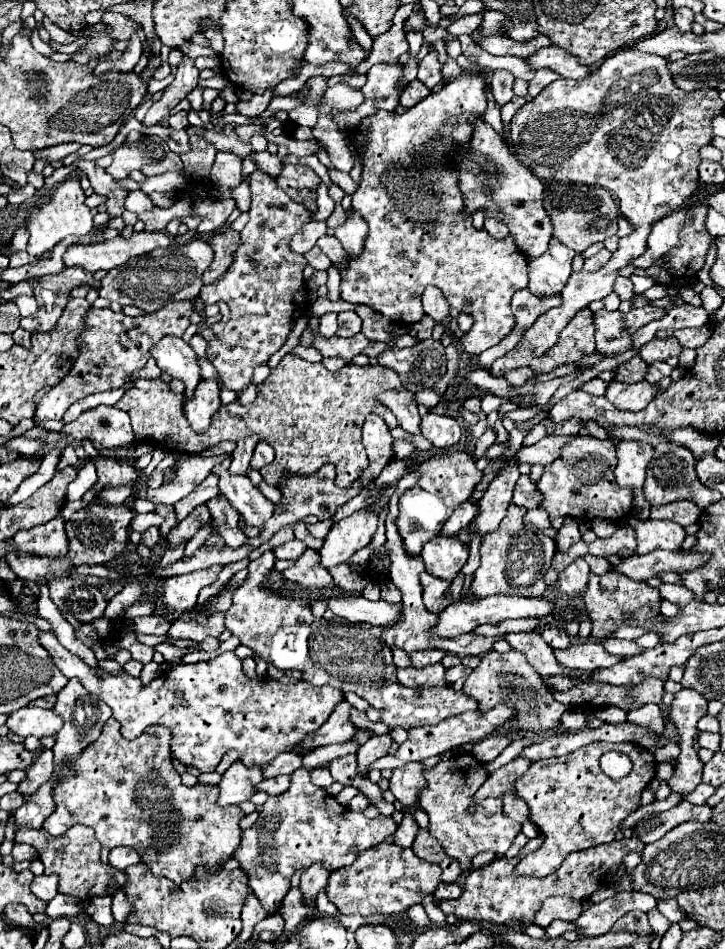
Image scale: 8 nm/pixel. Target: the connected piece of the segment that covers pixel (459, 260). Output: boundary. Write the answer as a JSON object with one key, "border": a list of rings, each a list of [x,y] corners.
{"border":[[[465,72],[465,76],[459,76],[447,84],[443,84],[441,88],[433,90],[427,98],[423,98],[419,104],[415,104],[413,108],[405,110],[405,112],[375,112],[367,118],[363,118],[357,126],[357,132],[363,134],[367,138],[367,144],[365,144],[365,154],[361,154],[361,164],[363,164],[363,180],[357,188],[357,192],[353,194],[353,212],[361,214],[363,220],[367,222],[369,226],[369,232],[367,232],[367,238],[365,238],[365,248],[363,252],[353,258],[345,268],[341,268],[341,298],[347,300],[347,302],[355,302],[355,304],[367,304],[371,306],[375,312],[391,318],[393,322],[397,324],[415,324],[415,320],[421,320],[425,316],[423,312],[423,304],[421,304],[421,296],[423,296],[423,290],[431,284],[431,286],[437,286],[449,300],[451,308],[455,308],[457,312],[461,310],[467,310],[471,316],[473,316],[473,328],[461,338],[461,346],[467,354],[473,354],[473,356],[479,356],[481,352],[485,352],[487,348],[499,344],[513,328],[515,324],[515,318],[513,318],[513,312],[511,312],[511,296],[521,290],[521,288],[527,288],[527,256],[523,256],[523,252],[519,248],[515,248],[515,242],[513,242],[513,236],[505,236],[503,240],[497,240],[493,238],[485,228],[477,230],[473,226],[473,218],[463,214],[463,208],[465,208],[465,200],[463,200],[463,192],[459,190],[459,170],[455,166],[449,164],[449,146],[467,146],[471,140],[471,132],[473,132],[473,122],[471,118],[479,118],[487,112],[487,76],[481,74],[481,72]]]}

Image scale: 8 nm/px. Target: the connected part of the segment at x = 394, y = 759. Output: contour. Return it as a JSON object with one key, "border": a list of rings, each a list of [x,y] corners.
{"border":[[[497,704],[493,710],[485,712],[483,716],[475,710],[475,712],[463,712],[459,716],[451,716],[451,718],[445,718],[443,722],[435,724],[435,726],[419,726],[419,728],[411,728],[409,730],[409,738],[399,746],[399,750],[395,752],[395,756],[383,756],[379,760],[375,760],[371,764],[371,768],[377,768],[377,770],[383,770],[383,768],[399,768],[411,760],[425,760],[425,758],[431,758],[431,756],[439,756],[443,752],[449,752],[461,744],[467,744],[467,742],[479,742],[483,740],[487,734],[491,734],[495,728],[503,726],[507,720],[511,720],[513,716],[513,710],[511,706],[507,704]]]}

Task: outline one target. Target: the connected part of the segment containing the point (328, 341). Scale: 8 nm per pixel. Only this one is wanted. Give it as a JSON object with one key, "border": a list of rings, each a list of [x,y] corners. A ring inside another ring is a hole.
{"border":[[[313,316],[313,318],[309,320],[309,324],[311,324],[313,330],[315,330],[315,342],[313,342],[313,346],[315,346],[317,350],[321,350],[323,356],[341,358],[341,360],[345,360],[347,364],[353,364],[353,358],[355,358],[357,354],[361,354],[361,352],[371,344],[371,340],[365,338],[361,332],[359,332],[357,336],[351,336],[351,338],[339,338],[339,336],[321,338],[319,332],[317,332],[319,320]]]}

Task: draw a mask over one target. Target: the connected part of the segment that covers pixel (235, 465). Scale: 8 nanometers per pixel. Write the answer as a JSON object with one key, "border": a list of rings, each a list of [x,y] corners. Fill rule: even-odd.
{"border":[[[249,436],[249,438],[237,442],[237,448],[231,454],[231,466],[229,466],[229,472],[231,474],[247,476],[249,462],[251,462],[251,454],[253,454],[253,448],[257,446],[257,442],[259,442],[257,436]]]}

